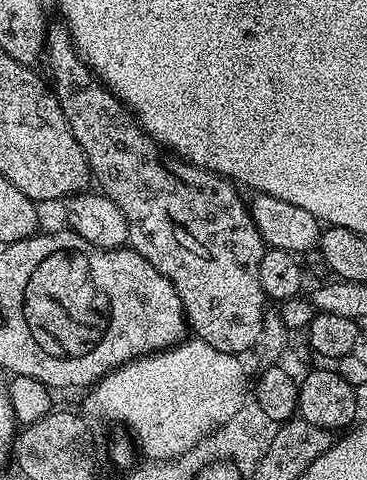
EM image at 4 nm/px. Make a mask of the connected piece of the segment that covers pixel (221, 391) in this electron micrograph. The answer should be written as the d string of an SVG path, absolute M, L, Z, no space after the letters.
M187 338L173 348L138 357L108 372L89 395L99 404L101 417L126 425L144 457L177 452L185 442L195 450L207 435L229 422L249 394L247 372L239 360L234 352L213 350L203 340Z

